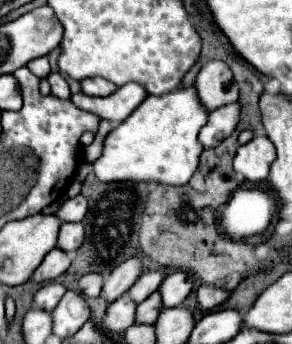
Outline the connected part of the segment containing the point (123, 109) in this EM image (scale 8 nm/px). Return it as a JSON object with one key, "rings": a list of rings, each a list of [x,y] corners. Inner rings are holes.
{"rings":[[[126,83],[124,87],[118,87],[116,93],[108,97],[90,97],[84,93],[72,95],[72,103],[82,109],[98,115],[100,119],[116,121],[122,123],[144,99],[146,99],[146,89],[138,83]]]}

